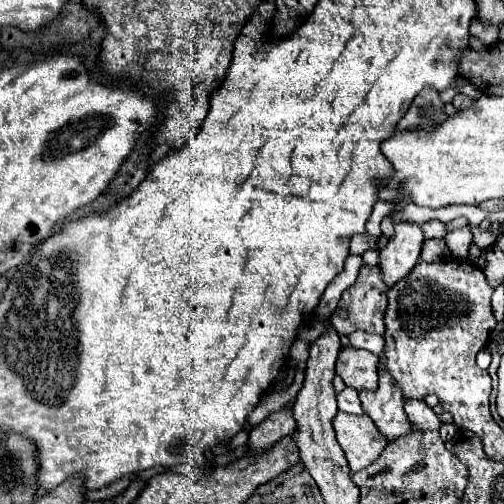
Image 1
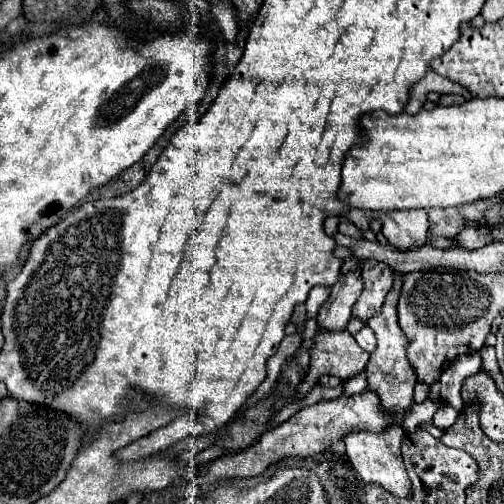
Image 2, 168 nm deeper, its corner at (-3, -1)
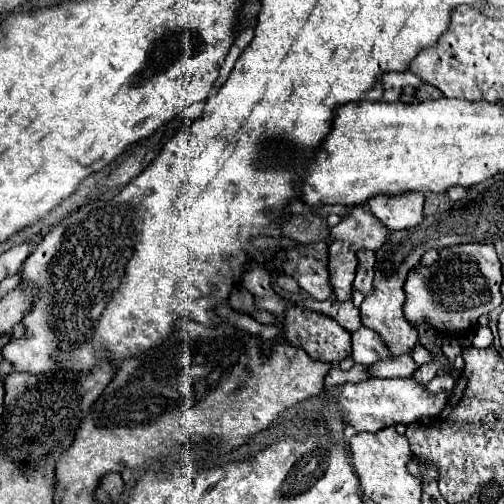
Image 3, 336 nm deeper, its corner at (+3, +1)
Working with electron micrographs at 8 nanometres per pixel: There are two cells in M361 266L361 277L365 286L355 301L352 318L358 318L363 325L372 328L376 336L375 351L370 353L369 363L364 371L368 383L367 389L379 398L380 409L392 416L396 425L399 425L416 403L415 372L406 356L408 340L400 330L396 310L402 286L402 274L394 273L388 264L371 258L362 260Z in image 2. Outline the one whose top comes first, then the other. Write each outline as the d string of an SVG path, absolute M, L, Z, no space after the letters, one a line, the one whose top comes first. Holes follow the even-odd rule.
M371 258L362 260L361 266L361 277L365 286L355 301L352 318L358 318L366 325L368 319L383 309L386 296L394 284L394 271L388 264Z
M394 273L394 284L391 292L386 296L383 309L366 322L366 325L375 332L376 348L370 353L369 363L364 371L368 383L367 389L377 395L380 409L392 416L396 425L399 425L416 403L414 401L415 372L406 356L408 340L400 330L397 318L396 306L401 286L402 274Z

